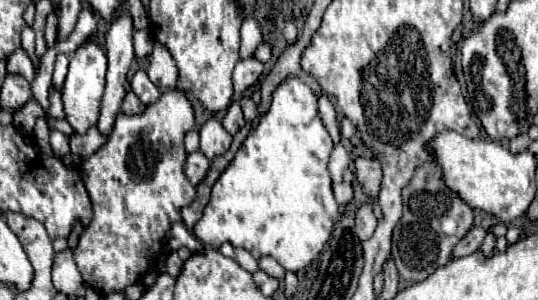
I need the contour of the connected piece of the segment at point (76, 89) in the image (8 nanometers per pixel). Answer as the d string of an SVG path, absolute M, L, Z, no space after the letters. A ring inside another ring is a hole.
M91 39L81 43L75 49L75 53L71 55L69 71L67 71L67 77L65 77L65 83L63 83L63 91L61 91L61 99L63 99L65 119L69 121L69 125L73 127L75 133L83 135L91 127L97 125L101 97L103 97L103 89L105 89L105 71L107 71L107 57L99 49L99 45L93 43Z

